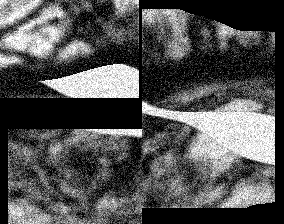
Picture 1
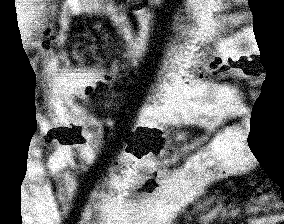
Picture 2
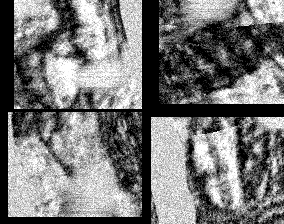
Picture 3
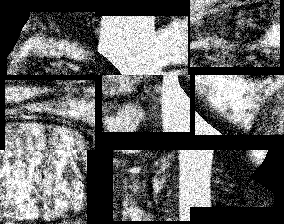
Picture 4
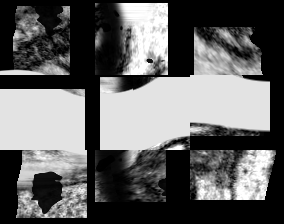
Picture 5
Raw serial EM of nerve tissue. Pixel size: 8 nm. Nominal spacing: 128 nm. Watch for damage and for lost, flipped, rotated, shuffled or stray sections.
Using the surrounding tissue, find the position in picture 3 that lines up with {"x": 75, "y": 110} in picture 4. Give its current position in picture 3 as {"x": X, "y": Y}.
{"x": 95, "y": 45}

